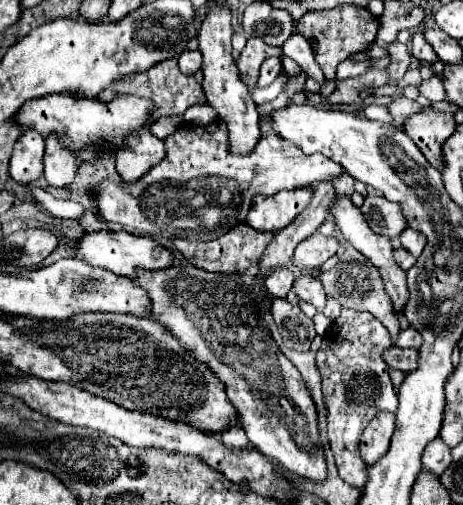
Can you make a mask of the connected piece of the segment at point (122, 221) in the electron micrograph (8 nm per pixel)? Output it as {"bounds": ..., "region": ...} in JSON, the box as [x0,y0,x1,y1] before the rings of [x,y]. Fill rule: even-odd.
{"bounds":[94,70,342,242],"region":[[[302,70],[298,76],[288,79],[286,90],[278,94],[276,100],[258,106],[262,142],[258,142],[258,150],[254,150],[254,154],[246,158],[230,156],[226,150],[226,124],[222,120],[208,126],[180,126],[164,140],[166,158],[146,172],[138,182],[130,186],[110,180],[100,182],[94,192],[98,212],[112,224],[152,238],[210,242],[244,222],[252,196],[256,194],[270,196],[278,190],[314,190],[314,186],[320,182],[334,184],[334,180],[342,176],[342,166],[322,154],[304,156],[302,150],[290,146],[290,142],[282,142],[282,138],[270,130],[270,122],[266,122],[266,114],[286,106],[292,94],[304,88],[307,78]]]}

